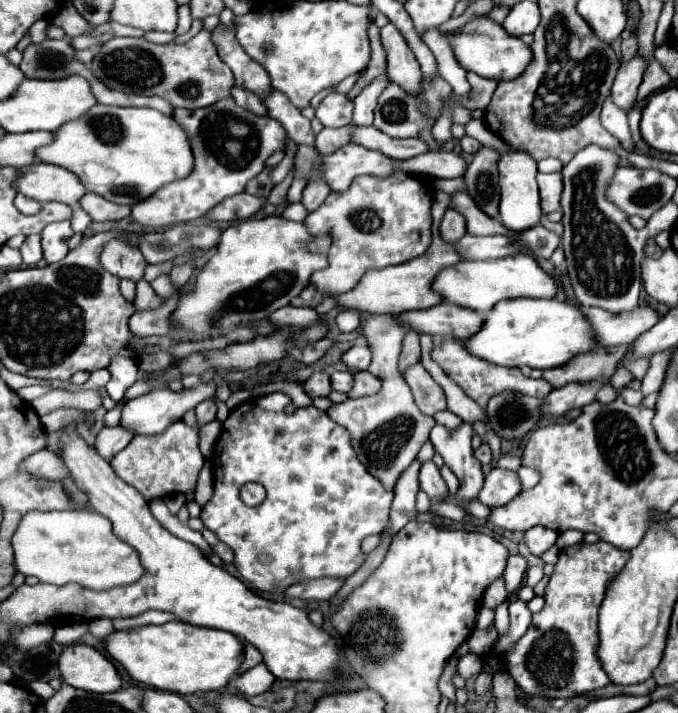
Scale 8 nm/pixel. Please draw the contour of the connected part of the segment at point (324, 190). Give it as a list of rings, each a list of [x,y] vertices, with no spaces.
[[[317,176],[317,180],[311,180],[305,190],[303,190],[303,198],[301,198],[301,204],[307,208],[307,212],[313,212],[315,208],[319,208],[325,198],[329,196],[329,186]]]

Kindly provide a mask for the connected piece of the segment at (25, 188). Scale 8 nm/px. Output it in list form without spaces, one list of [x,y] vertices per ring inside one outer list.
[[[35,162],[23,168],[15,188],[39,202],[63,202],[73,208],[87,194],[85,186],[73,172],[45,162]]]

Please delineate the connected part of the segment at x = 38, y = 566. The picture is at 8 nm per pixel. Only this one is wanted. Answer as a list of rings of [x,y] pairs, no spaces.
[[[93,510],[29,512],[13,536],[13,548],[17,572],[57,586],[79,584],[91,590],[107,590],[133,584],[145,574],[137,550],[117,538],[111,522]]]

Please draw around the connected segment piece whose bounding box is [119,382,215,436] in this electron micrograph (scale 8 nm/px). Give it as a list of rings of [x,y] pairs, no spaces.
[[[213,382],[199,384],[197,388],[181,390],[181,392],[173,392],[169,388],[157,388],[157,390],[151,390],[149,394],[143,394],[143,396],[135,398],[135,400],[129,400],[123,406],[119,426],[129,430],[133,436],[155,436],[155,434],[165,432],[173,422],[179,422],[187,410],[195,408],[199,402],[209,400],[213,396],[215,396],[215,384]]]

